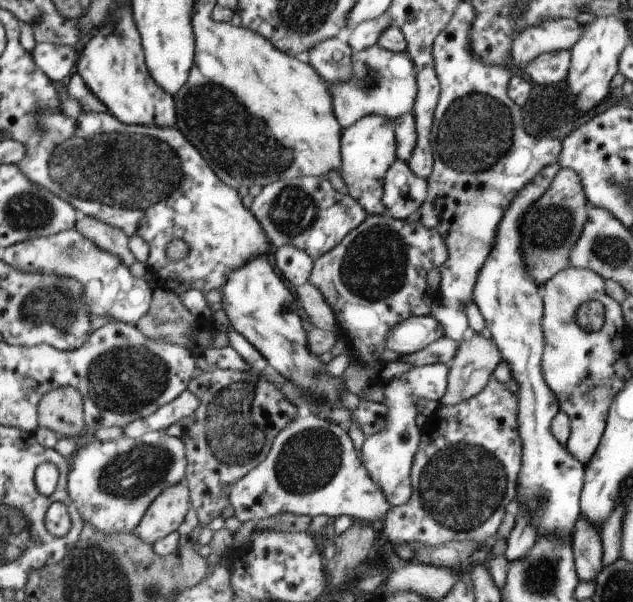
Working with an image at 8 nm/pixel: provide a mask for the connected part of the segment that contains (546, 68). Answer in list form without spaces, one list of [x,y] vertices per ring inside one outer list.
[[[567,50],[542,53],[526,62],[522,72],[532,84],[556,84],[567,75],[569,60]]]

